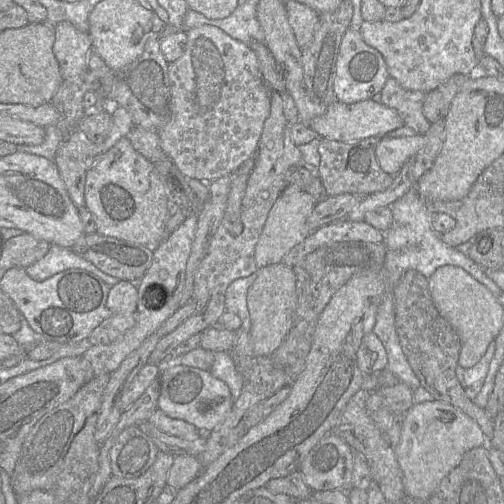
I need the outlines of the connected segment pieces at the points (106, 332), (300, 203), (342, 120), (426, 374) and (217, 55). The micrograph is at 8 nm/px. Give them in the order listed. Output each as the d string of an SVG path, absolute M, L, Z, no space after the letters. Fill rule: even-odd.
M119 280L108 292L106 306L110 316L88 337L90 345L109 344L132 328L136 322L137 283Z
M288 185L285 187L272 206L256 244L255 262L258 268L282 262L283 257L291 248L310 235L306 221L316 204L316 200L298 186Z
M371 99L352 104L336 100L327 107L322 115L313 118L309 126L320 138L340 142L353 142L371 136L385 137L389 132L404 126L404 122L394 109Z
M417 270L406 271L394 288L396 332L402 350L421 386L436 400L448 402L477 422L487 440L494 433L494 419L469 399L457 379L455 369L461 343L450 323L436 309L429 291L429 280Z
M203 24L186 30L186 33L188 40L184 53L168 65L173 110L170 121L158 130L158 135L164 152L172 159L182 174L209 183L222 176L233 174L247 159L256 155L263 125L269 115L269 111L266 111L266 82L263 78L258 58L247 44L232 38L220 28L212 25Z

